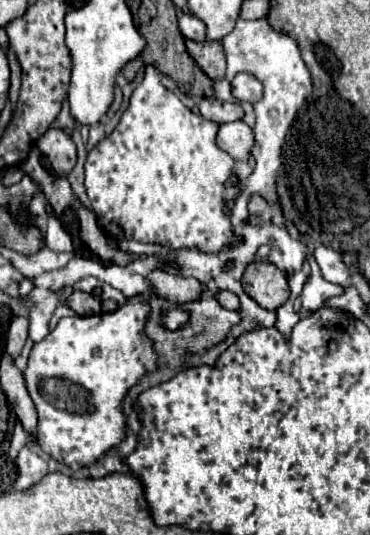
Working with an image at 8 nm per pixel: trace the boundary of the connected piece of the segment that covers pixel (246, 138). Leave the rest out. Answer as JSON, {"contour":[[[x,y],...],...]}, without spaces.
{"contour":[[[242,120],[224,122],[218,126],[216,144],[236,160],[248,160],[252,150],[252,130]]]}

